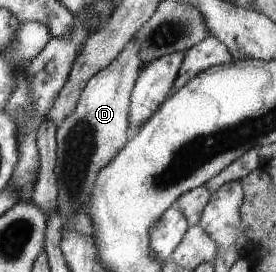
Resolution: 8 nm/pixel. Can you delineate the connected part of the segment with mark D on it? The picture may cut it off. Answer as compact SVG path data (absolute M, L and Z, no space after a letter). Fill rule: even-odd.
M134 37L109 66L91 77L73 114L56 130L56 205L63 227L67 227L76 214L85 213L98 172L118 155L129 140L127 128L130 96L143 65L140 46Z

